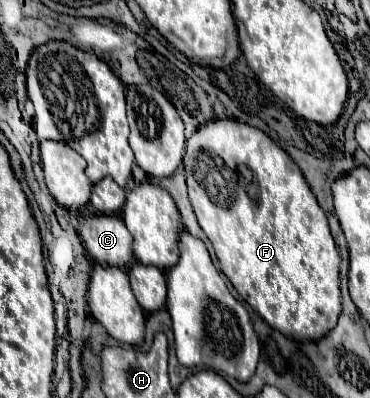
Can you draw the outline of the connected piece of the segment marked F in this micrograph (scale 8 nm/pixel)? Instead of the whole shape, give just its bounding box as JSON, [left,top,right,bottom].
[184,119,340,339]

